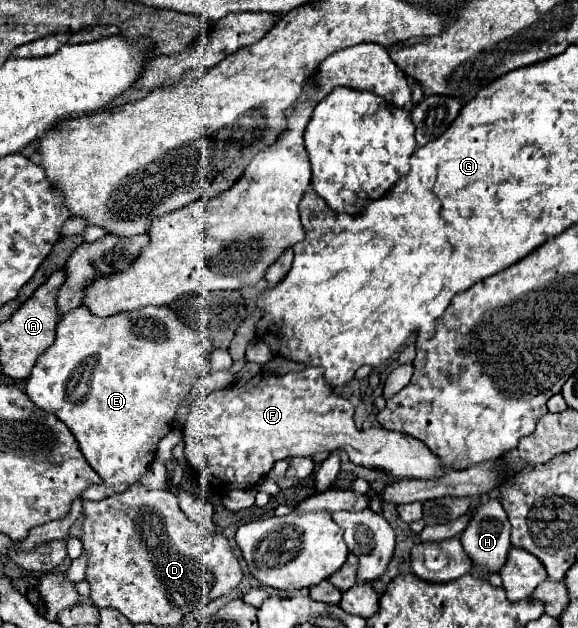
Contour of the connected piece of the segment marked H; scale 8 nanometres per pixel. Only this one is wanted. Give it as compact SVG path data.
M482 495L478 499L476 517L472 517L470 525L460 535L460 543L474 563L474 573L486 575L486 573L498 573L502 569L512 545L510 545L510 521L498 499L494 499L490 495Z

